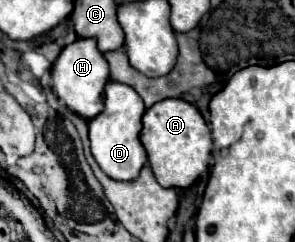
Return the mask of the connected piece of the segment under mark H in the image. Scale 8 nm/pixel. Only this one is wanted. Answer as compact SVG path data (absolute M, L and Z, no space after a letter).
M78 38L66 46L52 66L52 90L80 118L92 120L104 110L104 86L108 82L108 62L96 48L94 38Z

